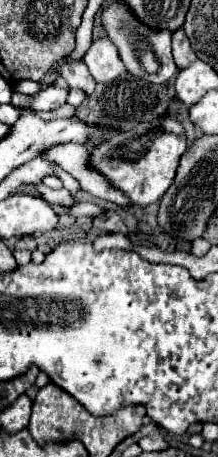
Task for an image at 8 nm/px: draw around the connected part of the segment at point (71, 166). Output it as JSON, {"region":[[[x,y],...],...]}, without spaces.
{"region":[[[59,143],[57,147],[51,147],[49,151],[41,153],[41,159],[51,161],[59,165],[63,171],[67,171],[71,177],[75,177],[81,183],[81,189],[91,193],[93,197],[99,197],[103,201],[111,201],[119,207],[131,207],[129,199],[121,191],[117,191],[105,175],[101,175],[91,163],[89,163],[91,151],[85,145],[79,143]]]}

